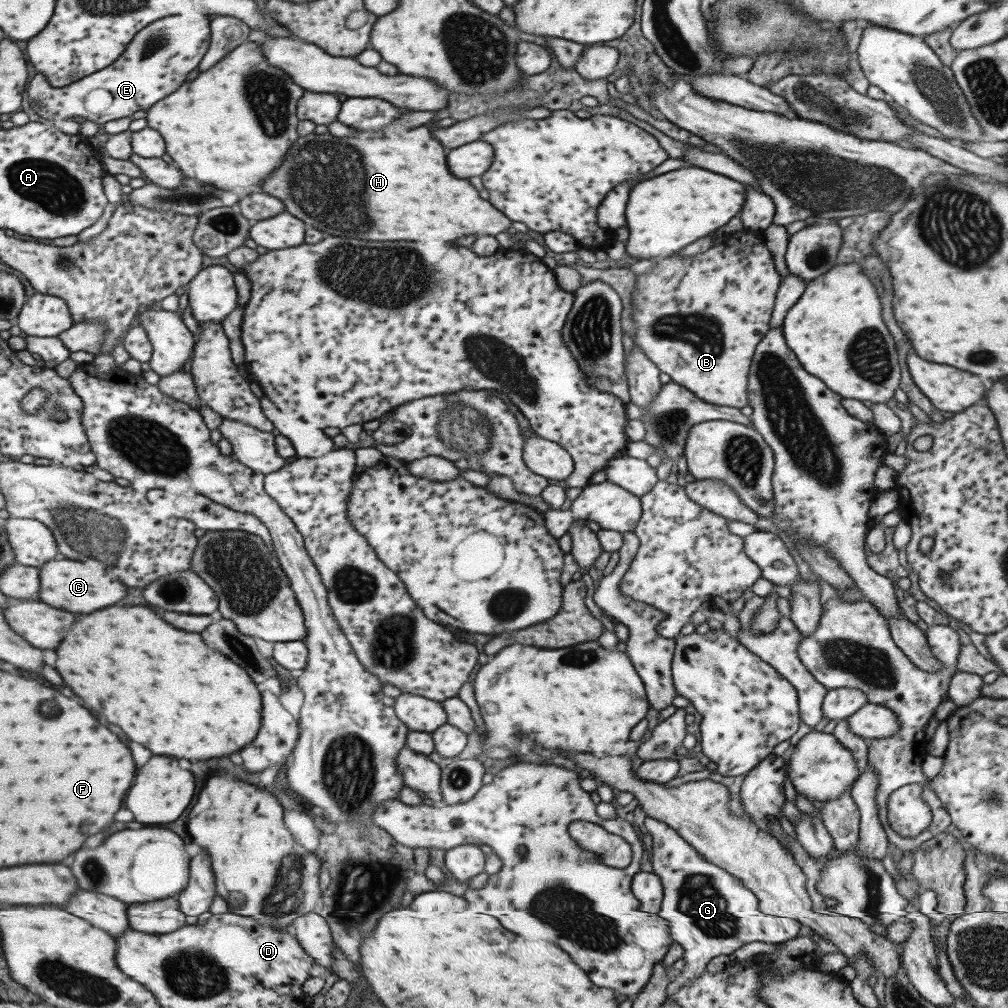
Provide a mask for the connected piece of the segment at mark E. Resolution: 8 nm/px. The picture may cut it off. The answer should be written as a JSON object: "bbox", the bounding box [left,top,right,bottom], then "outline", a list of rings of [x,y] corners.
{"bbox":[27,15,210,126],"outline":[[[175,15],[165,16],[147,24],[139,32],[132,36],[131,42],[126,44],[123,53],[111,61],[105,68],[101,68],[82,79],[73,80],[67,86],[55,88],[46,84],[46,78],[37,72],[27,84],[27,98],[31,110],[48,123],[59,122],[71,118],[86,118],[101,126],[109,120],[127,118],[137,110],[147,110],[158,100],[171,94],[179,88],[185,80],[188,80],[194,68],[199,64],[201,57],[206,53],[209,46],[210,21],[208,15]]]}

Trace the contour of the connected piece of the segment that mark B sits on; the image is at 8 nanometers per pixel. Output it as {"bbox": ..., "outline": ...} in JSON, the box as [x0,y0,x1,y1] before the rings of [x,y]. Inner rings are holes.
{"bbox":[631,230,779,409],"outline":[[[741,230],[733,233],[722,243],[712,244],[705,252],[699,252],[695,256],[669,256],[665,260],[657,260],[657,264],[646,273],[635,276],[635,290],[631,292],[631,320],[635,325],[635,332],[631,334],[635,346],[639,347],[651,363],[663,374],[671,379],[671,382],[677,384],[687,391],[691,392],[696,398],[715,404],[718,406],[729,406],[730,408],[741,409],[748,405],[747,388],[748,373],[751,365],[757,343],[768,331],[768,322],[775,300],[775,293],[779,287],[779,273],[775,272],[771,252],[765,246],[762,233],[755,231]]]}

